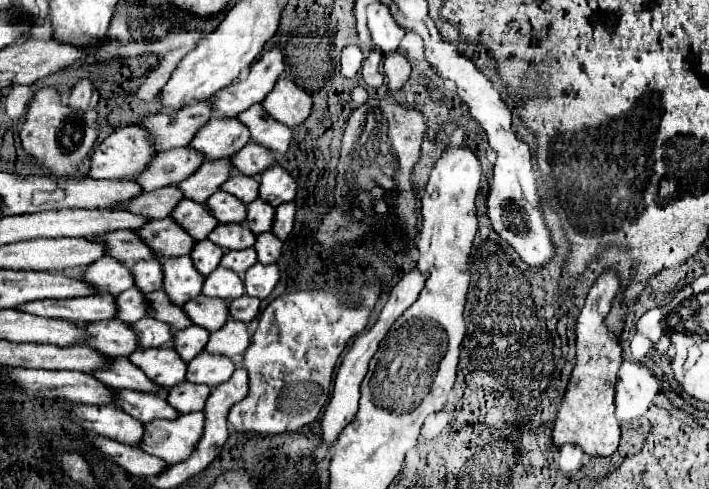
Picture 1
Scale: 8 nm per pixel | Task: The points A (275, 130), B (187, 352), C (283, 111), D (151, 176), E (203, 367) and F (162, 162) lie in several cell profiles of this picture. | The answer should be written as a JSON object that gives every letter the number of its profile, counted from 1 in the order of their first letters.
{"A":1,"B":2,"C":3,"D":4,"E":5,"F":4}

